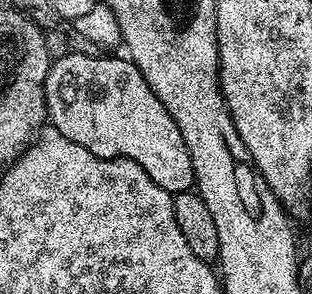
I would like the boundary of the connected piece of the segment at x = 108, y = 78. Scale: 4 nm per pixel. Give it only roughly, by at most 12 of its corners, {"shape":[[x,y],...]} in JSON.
{"shape":[[62,53],[48,121],[194,189],[179,124],[128,57]]}

